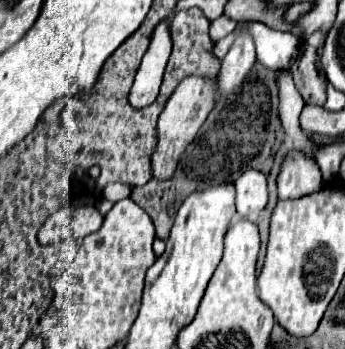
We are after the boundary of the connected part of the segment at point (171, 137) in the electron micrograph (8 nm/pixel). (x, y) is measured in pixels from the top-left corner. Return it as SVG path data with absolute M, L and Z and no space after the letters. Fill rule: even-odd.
M186 77L176 91L172 93L172 97L168 99L164 111L158 117L156 123L156 147L152 151L152 177L156 181L166 181L172 177L172 173L178 167L178 161L182 157L182 153L188 149L188 145L194 141L198 129L202 127L202 123L206 121L210 109L216 103L216 93L214 93L214 81L202 79L202 77Z

